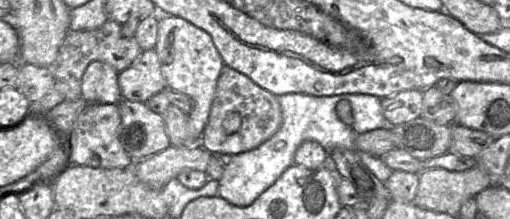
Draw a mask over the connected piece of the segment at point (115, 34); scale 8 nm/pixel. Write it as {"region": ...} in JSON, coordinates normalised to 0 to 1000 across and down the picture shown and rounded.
{"region":[[[210,91],[200,119],[182,137],[137,137],[114,228],[108,279],[96,306],[108,374],[124,384],[127,457],[143,461],[161,447],[161,352],[178,283],[206,283],[233,333],[251,311],[276,237],[263,169],[247,174],[237,155],[237,110]]]}

